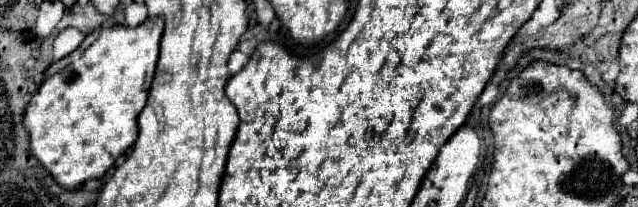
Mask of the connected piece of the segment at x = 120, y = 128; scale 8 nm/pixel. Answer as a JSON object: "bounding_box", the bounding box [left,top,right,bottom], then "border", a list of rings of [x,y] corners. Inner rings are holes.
{"bounding_box":[25,18,163,190],"border":[[[149,18],[143,26],[99,28],[99,38],[81,52],[73,52],[45,72],[43,84],[25,110],[25,128],[31,136],[31,154],[67,190],[91,178],[103,178],[115,160],[135,144],[137,116],[147,102],[163,18]]]}

